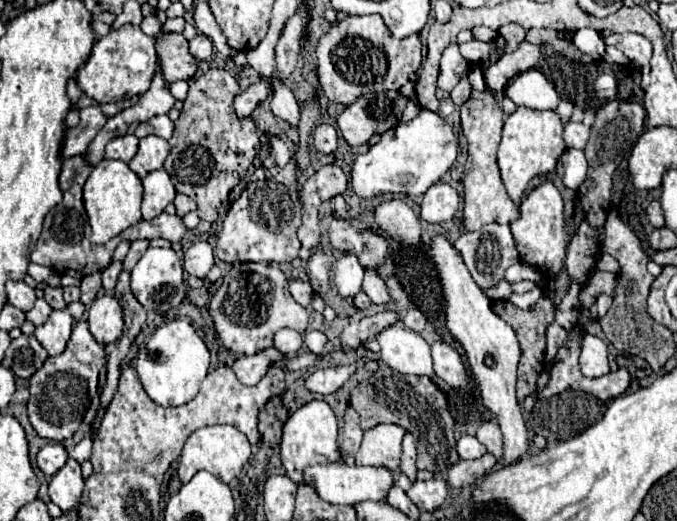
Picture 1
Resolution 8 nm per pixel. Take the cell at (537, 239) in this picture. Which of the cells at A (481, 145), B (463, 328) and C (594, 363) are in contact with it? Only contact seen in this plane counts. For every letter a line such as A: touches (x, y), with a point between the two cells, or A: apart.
A: touches (519, 216)
B: apart
C: apart

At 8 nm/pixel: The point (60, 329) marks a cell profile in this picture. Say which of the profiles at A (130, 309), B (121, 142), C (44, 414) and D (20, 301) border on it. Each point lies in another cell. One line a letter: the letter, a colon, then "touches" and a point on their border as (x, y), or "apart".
A: apart
B: apart
C: touches (66, 343)
D: apart

